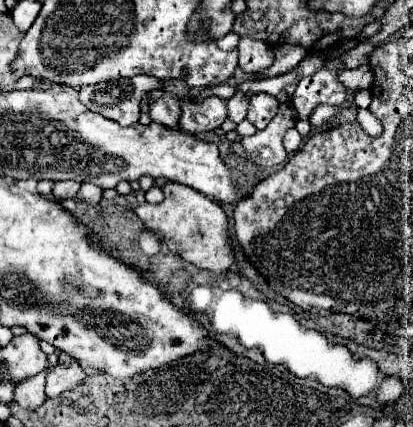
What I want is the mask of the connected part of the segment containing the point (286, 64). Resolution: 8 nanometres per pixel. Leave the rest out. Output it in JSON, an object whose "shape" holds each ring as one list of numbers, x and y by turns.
{"shape":[[279,44,274,48,275,61,272,66,256,74,256,79,261,80,278,76,294,69,308,53,305,48,293,44]]}

